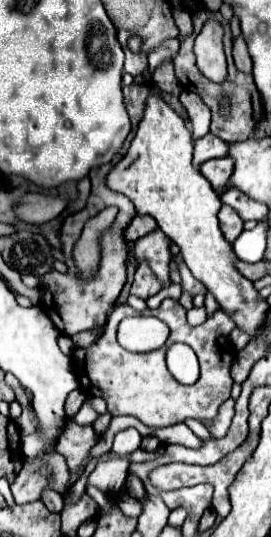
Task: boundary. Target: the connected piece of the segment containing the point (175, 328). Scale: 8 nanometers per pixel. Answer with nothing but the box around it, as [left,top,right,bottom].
[72,299,236,429]

